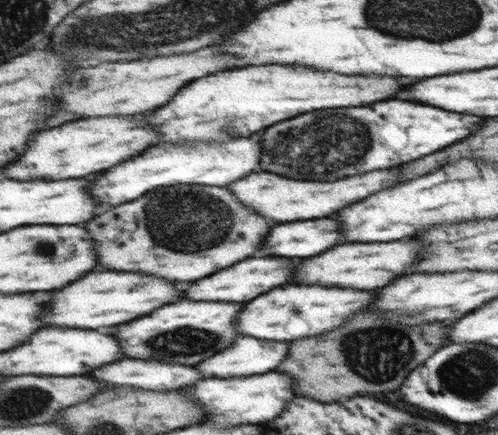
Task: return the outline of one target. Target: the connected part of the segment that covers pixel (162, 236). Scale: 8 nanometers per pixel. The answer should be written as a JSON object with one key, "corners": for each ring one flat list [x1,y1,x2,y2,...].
{"corners":[[201,184,155,188,137,200,115,206,109,212,92,220,93,222,87,222,85,226,89,226,89,230,93,230,93,238,99,240,97,254,101,254,101,266,117,272,153,274,153,276,161,276,177,282,199,280,239,260,255,256,255,250,259,248,261,240,267,236,271,228,267,218,261,218,251,210,243,208,231,196,231,192,225,190,225,187]]}

